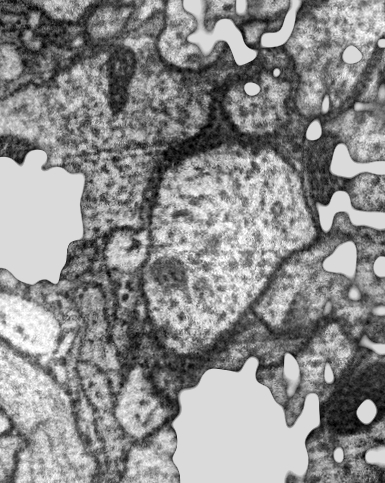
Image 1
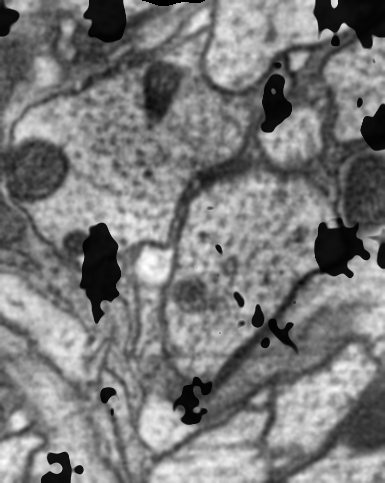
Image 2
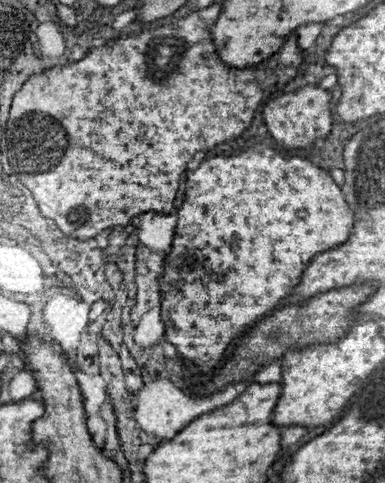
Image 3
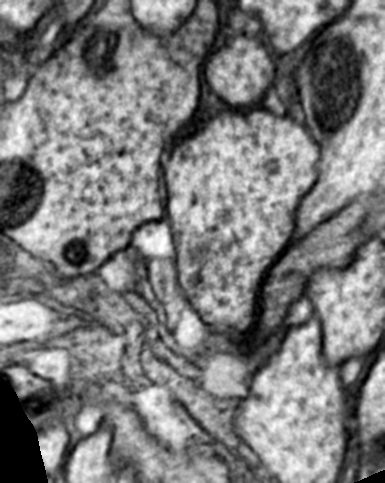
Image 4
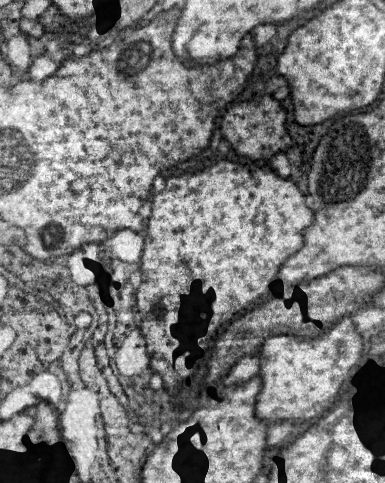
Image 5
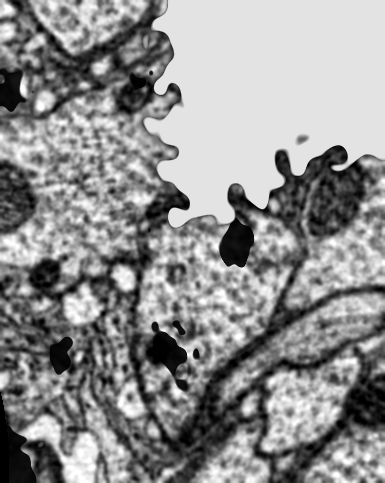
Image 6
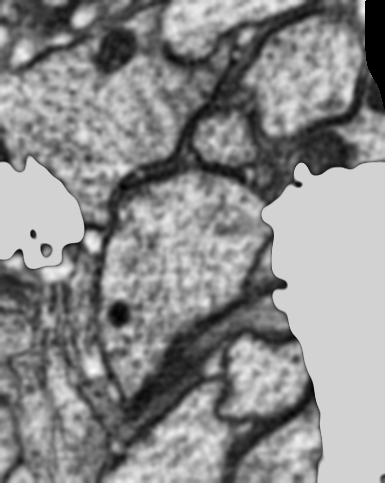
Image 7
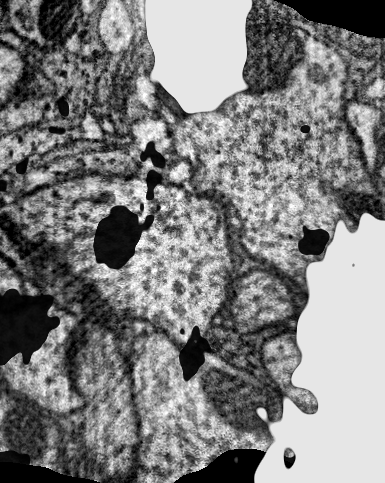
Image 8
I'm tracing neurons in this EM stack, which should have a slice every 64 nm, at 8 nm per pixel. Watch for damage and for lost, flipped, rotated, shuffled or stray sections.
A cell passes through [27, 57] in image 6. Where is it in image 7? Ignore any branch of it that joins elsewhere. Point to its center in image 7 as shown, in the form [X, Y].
[9, 13]

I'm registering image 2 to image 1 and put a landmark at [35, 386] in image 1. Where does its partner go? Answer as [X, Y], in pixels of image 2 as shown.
[57, 388]

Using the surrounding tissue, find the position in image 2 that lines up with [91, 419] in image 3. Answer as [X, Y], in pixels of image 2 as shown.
[94, 442]

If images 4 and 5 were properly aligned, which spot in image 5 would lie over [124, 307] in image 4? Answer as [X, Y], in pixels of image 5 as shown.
[80, 297]

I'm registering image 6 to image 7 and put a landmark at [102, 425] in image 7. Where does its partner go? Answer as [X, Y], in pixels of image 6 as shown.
[144, 468]

